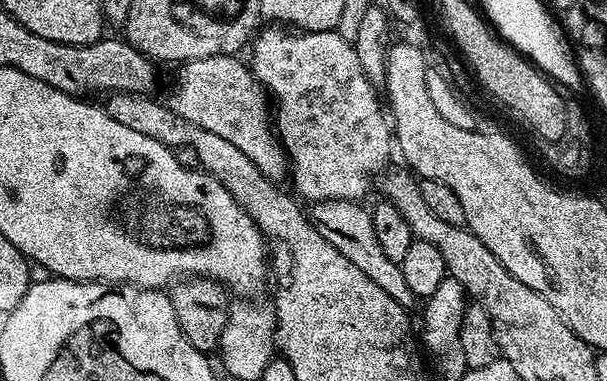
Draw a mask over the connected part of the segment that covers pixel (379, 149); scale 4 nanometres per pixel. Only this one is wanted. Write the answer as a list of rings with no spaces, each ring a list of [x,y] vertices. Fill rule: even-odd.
[[[289,27],[265,28],[269,29],[262,28],[252,38],[251,68],[258,83],[275,102],[275,132],[285,151],[287,169],[297,188],[296,196],[306,197],[309,203],[331,199],[364,202],[364,197],[375,189],[379,175],[386,172],[390,164],[389,148],[394,148],[395,141],[391,136],[391,121],[383,108],[382,98],[367,75],[363,75],[363,67],[359,67],[359,55],[353,50],[352,40],[348,36],[340,37],[340,32],[332,29],[310,33],[294,31]]]

